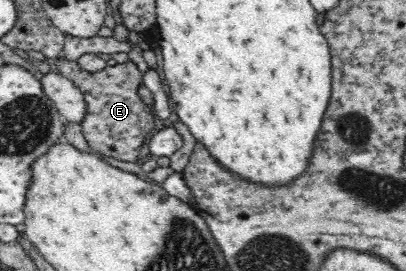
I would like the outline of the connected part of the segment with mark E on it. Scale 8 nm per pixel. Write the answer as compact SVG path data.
M63 52L58 54L54 66L60 75L72 81L84 95L87 110L81 122L82 133L92 150L120 162L139 162L138 156L146 136L156 126L153 109L138 94L143 84L143 73L130 60L107 66L101 71L89 72L82 69L77 61L70 61L64 56Z

